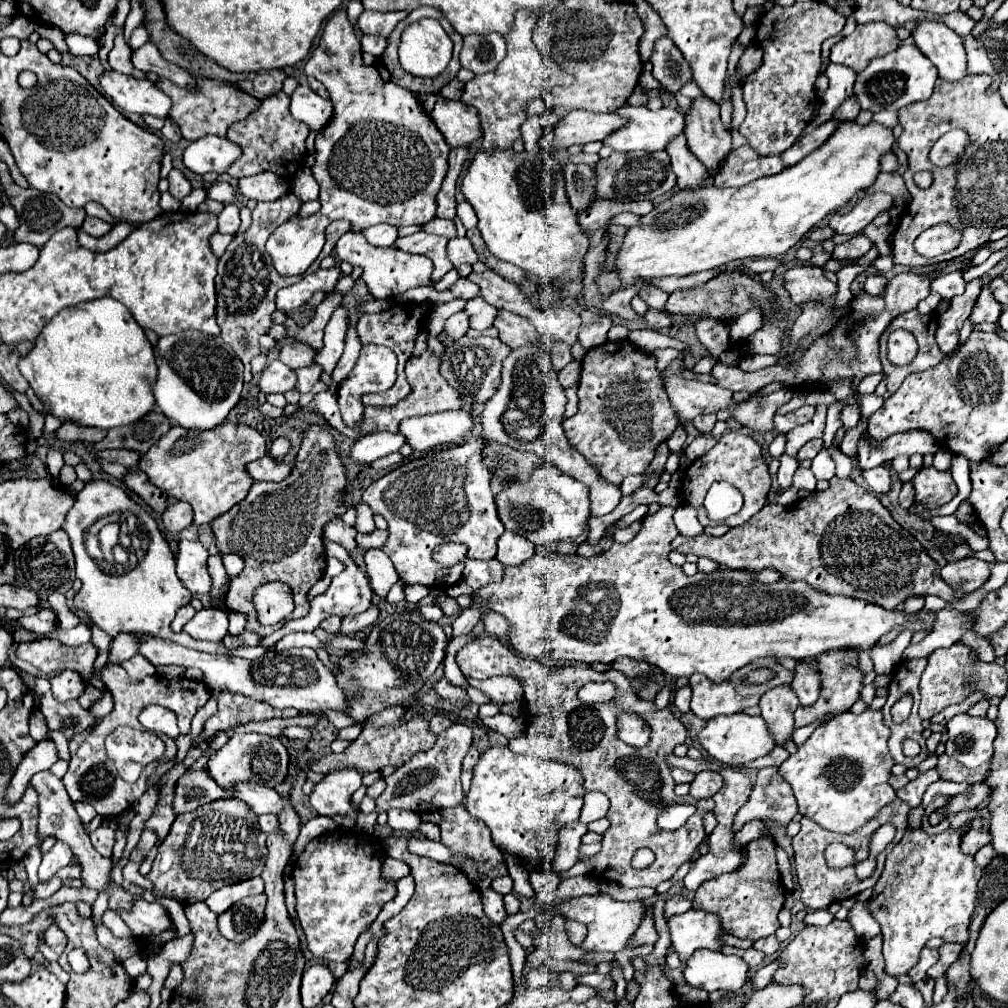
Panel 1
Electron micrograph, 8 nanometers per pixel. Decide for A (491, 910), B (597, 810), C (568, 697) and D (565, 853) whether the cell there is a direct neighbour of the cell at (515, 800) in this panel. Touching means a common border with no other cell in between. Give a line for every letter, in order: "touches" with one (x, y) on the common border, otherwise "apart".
A: apart
B: touches (581, 807)
C: touches (564, 763)
D: touches (557, 839)

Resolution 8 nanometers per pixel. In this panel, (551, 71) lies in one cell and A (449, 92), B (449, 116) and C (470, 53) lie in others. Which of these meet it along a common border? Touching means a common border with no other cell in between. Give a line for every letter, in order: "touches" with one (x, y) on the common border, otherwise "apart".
A: touches (462, 91)
B: touches (477, 116)
C: touches (499, 63)

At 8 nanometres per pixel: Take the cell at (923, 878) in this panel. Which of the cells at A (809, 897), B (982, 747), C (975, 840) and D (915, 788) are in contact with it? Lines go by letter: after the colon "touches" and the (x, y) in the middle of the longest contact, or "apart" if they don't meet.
A: touches (886, 858)
B: apart
C: touches (961, 849)
D: apart

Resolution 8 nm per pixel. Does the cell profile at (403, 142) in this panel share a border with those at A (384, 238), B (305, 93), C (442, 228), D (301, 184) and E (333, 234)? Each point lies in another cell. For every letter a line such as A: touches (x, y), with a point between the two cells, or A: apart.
A: touches (380, 223)
B: touches (331, 115)
C: touches (428, 222)
D: touches (316, 181)
E: touches (328, 224)

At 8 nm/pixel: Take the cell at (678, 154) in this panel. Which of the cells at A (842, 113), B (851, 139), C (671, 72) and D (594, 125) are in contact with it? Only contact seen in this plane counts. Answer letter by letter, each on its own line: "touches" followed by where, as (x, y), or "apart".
A: apart
B: touches (691, 189)
C: apart
D: apart

